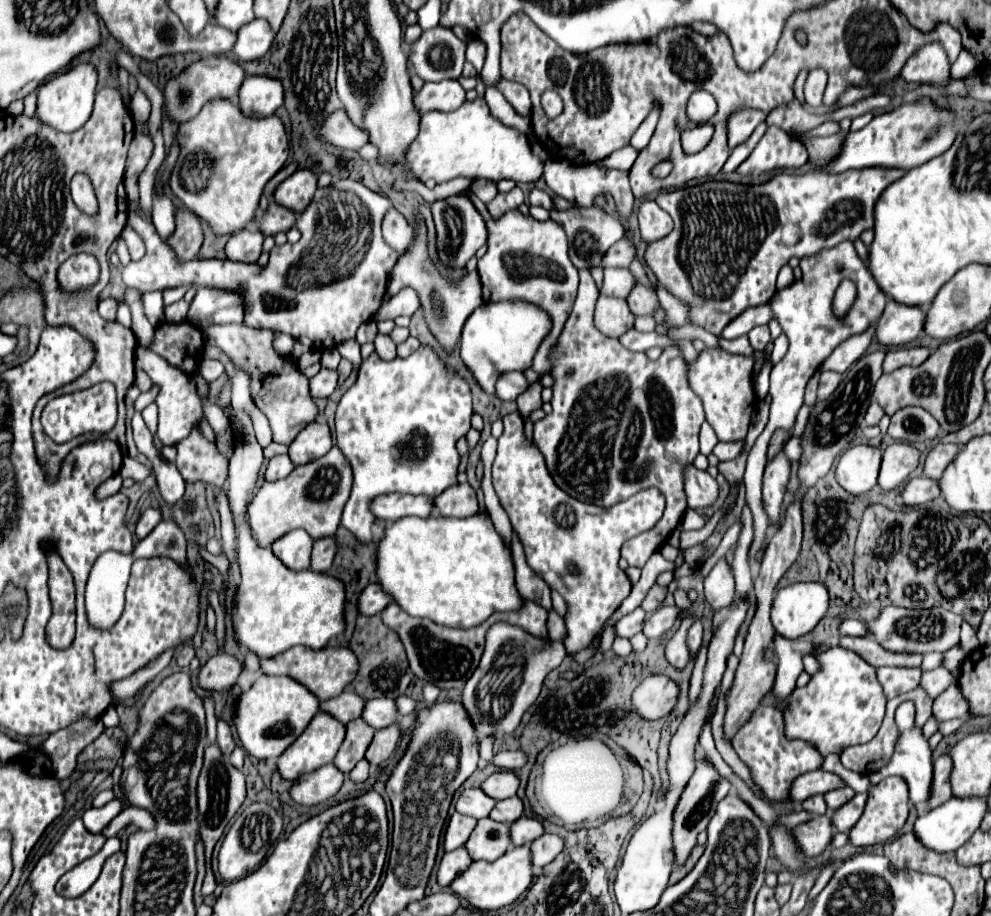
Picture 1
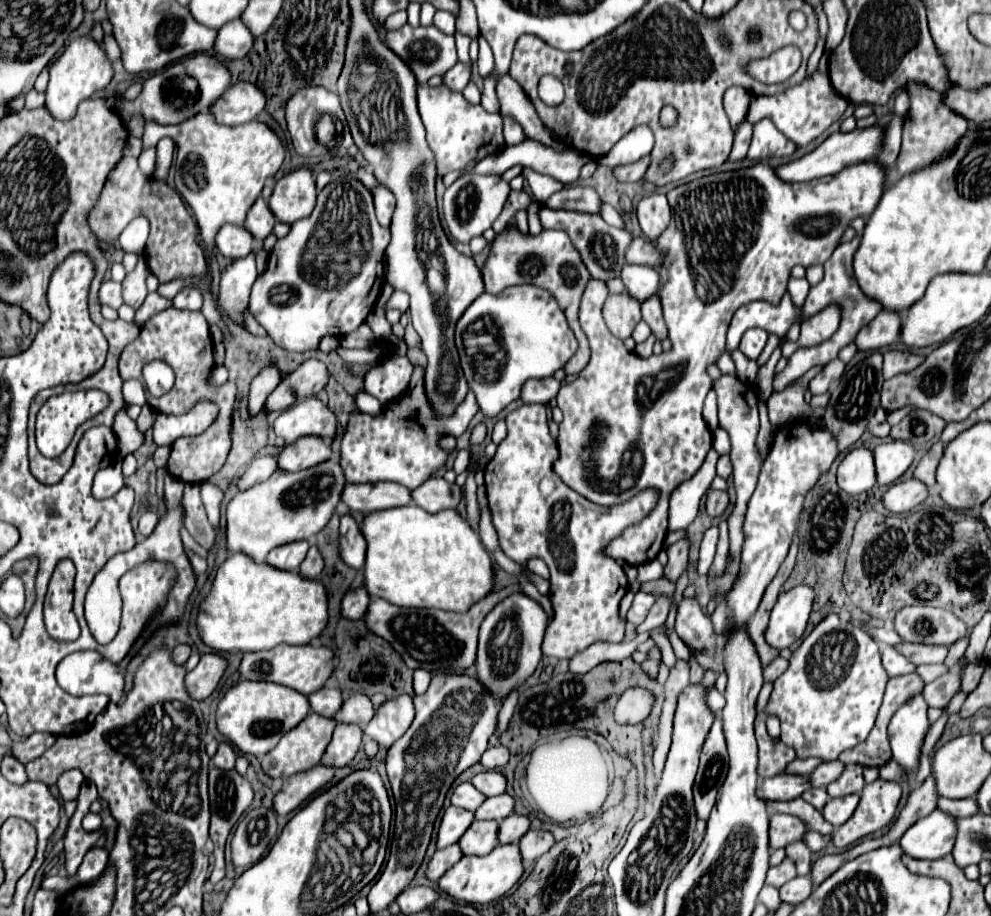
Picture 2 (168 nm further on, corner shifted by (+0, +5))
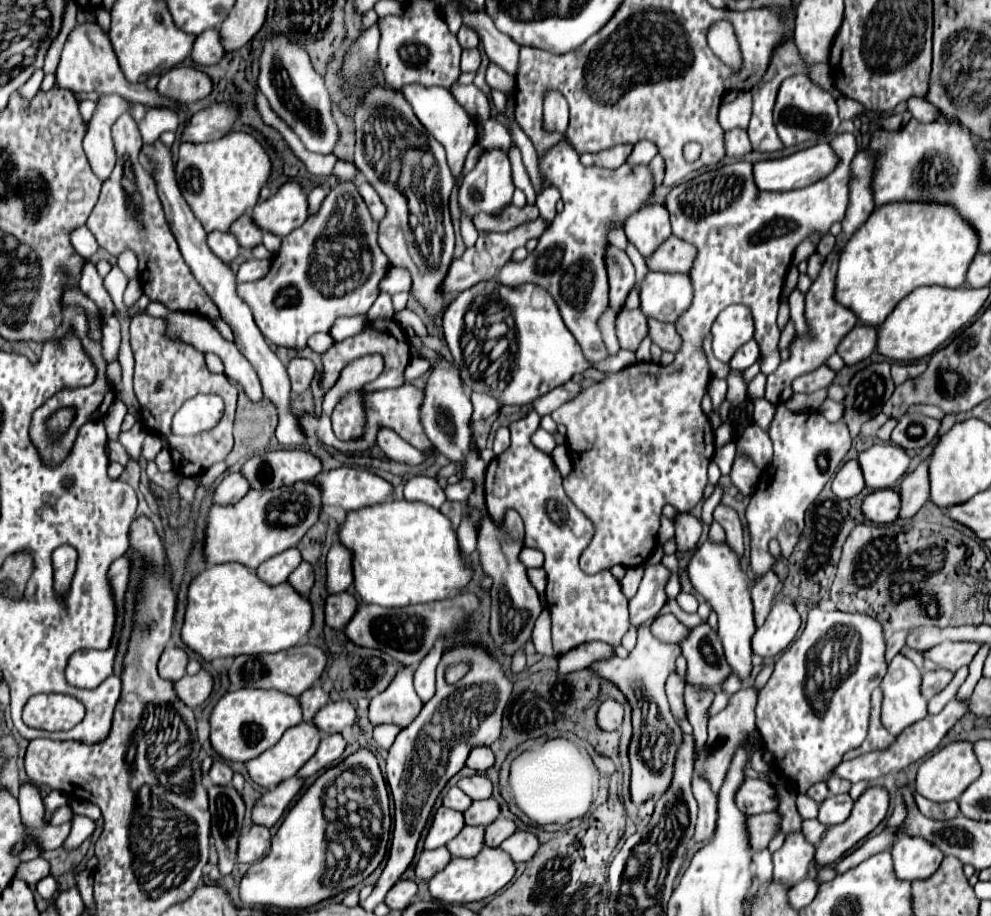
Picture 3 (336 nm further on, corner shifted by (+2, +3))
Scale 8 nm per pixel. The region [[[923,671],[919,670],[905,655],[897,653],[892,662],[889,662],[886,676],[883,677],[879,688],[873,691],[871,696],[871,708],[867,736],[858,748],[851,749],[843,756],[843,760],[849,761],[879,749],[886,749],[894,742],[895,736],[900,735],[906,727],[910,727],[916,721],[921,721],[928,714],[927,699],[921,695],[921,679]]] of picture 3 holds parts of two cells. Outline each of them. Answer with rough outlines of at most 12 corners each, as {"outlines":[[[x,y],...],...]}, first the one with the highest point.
{"outlines":[[[905,655],[889,662],[881,723],[891,735],[928,714],[923,671]],[[875,689],[867,736],[843,756],[849,761],[894,742],[881,723],[882,691]]]}

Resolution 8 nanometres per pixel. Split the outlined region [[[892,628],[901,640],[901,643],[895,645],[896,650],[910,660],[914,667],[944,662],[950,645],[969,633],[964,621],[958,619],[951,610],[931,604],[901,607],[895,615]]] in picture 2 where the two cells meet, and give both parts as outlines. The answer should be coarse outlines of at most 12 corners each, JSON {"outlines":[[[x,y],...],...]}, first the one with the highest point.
{"outlines":[[[901,607],[901,642],[947,648],[969,633],[951,610]],[[901,642],[896,650],[914,667],[945,661],[949,648]]]}

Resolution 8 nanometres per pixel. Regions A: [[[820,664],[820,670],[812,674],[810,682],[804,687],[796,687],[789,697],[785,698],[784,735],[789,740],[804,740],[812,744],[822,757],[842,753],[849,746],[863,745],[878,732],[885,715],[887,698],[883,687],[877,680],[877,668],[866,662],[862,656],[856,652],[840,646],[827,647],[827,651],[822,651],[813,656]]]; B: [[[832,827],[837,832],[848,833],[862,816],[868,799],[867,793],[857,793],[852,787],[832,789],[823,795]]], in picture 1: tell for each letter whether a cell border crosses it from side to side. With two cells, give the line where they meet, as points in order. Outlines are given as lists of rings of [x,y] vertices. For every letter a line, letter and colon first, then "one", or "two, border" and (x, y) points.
A: one
B: two, border (857, 793), (843, 805), (830, 814)

